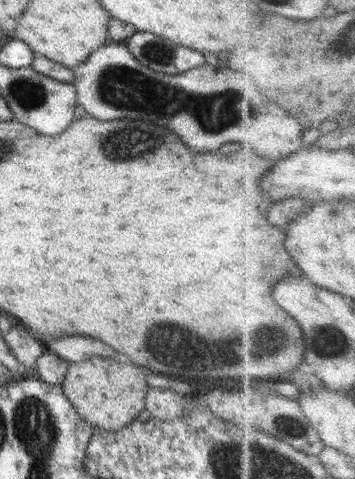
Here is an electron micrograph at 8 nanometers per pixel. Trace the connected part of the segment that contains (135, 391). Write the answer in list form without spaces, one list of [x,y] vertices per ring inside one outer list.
[[[126,356],[122,358],[122,362],[108,358],[88,358],[68,366],[62,390],[77,413],[94,428],[116,432],[137,419],[145,408],[148,389],[146,370],[132,364]]]

